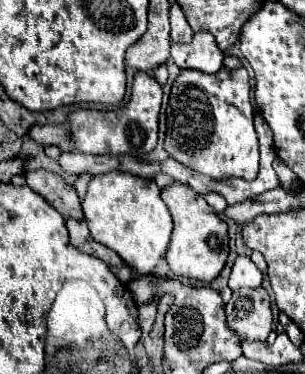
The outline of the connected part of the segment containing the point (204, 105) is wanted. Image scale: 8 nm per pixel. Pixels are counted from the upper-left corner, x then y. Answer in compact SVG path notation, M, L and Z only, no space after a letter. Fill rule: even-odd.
M222 67L212 75L184 69L172 85L166 123L166 151L178 163L212 179L256 179L258 137L254 131L254 111L250 105L250 83L244 67Z

